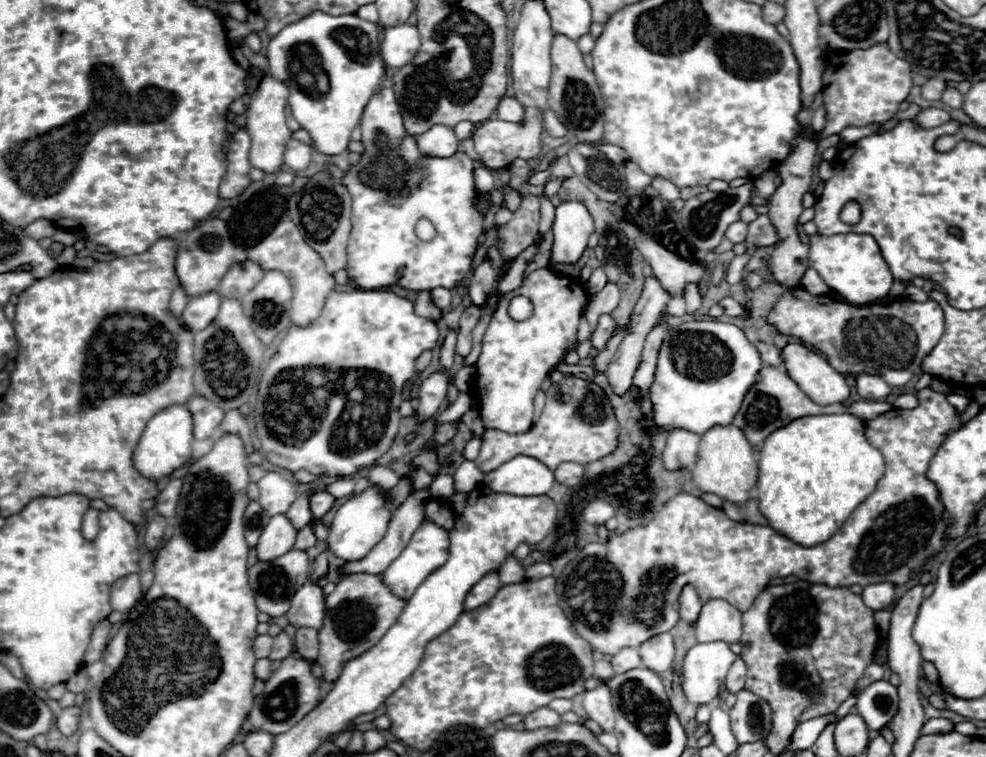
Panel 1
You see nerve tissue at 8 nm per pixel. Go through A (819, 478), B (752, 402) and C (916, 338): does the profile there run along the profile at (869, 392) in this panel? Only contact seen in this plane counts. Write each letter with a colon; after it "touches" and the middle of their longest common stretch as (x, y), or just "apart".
A: apart
B: touches (872, 400)
C: touches (877, 375)

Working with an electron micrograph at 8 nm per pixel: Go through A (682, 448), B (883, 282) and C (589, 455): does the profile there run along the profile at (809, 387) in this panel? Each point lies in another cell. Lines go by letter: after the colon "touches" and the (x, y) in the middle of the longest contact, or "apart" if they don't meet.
A: apart
B: apart
C: apart

